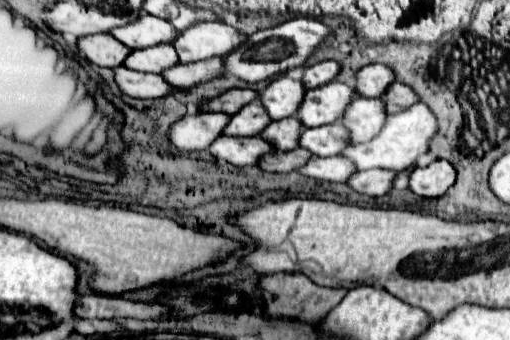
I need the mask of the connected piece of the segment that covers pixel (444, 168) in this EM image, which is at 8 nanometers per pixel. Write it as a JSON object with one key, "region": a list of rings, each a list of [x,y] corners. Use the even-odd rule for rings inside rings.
{"region":[[[435,160],[425,168],[415,168],[411,174],[411,190],[425,198],[443,196],[455,184],[457,172],[447,160]]]}

